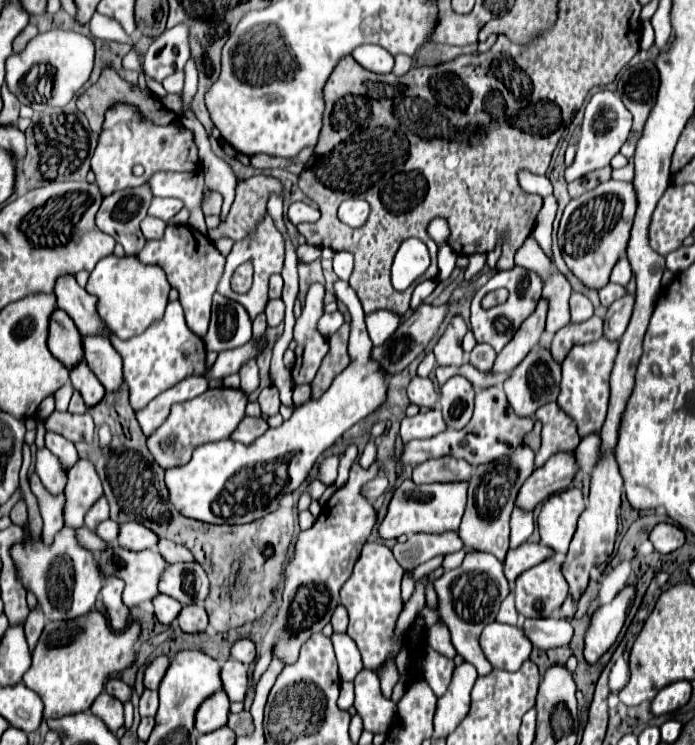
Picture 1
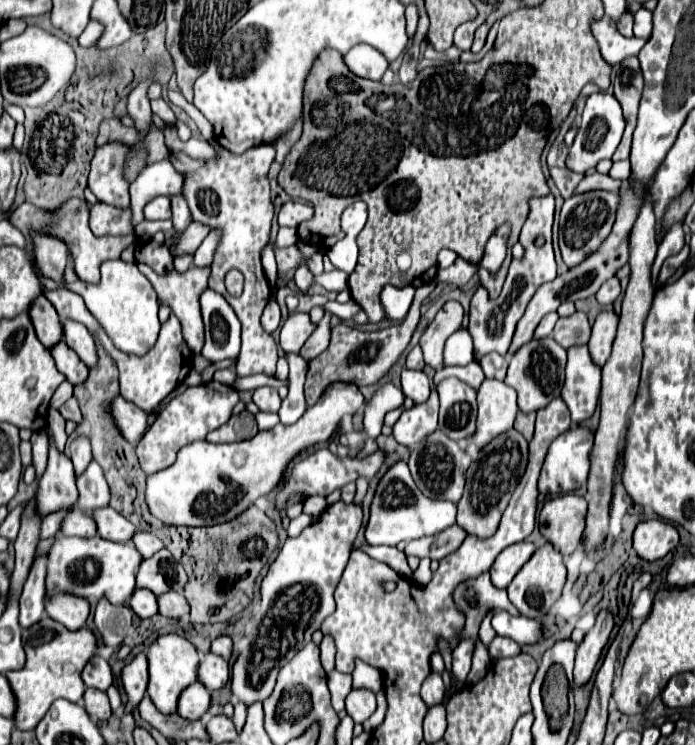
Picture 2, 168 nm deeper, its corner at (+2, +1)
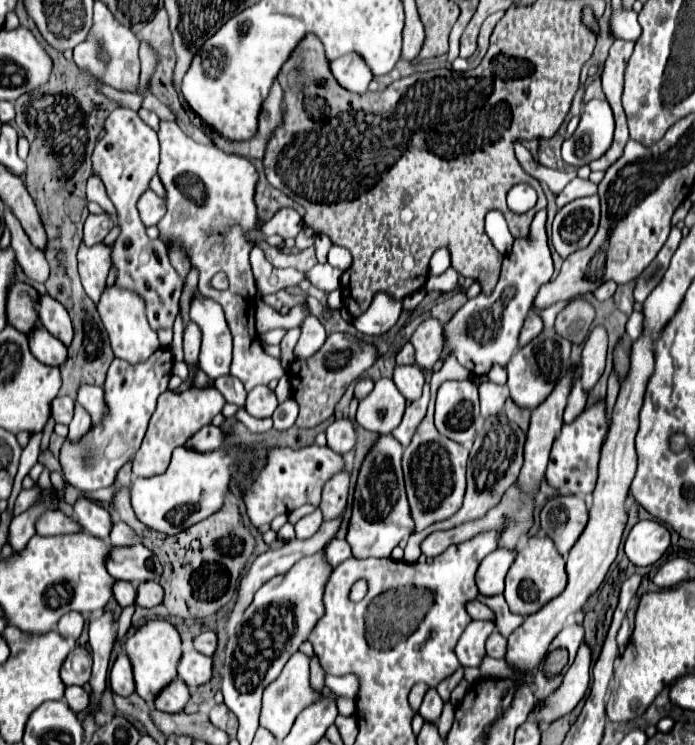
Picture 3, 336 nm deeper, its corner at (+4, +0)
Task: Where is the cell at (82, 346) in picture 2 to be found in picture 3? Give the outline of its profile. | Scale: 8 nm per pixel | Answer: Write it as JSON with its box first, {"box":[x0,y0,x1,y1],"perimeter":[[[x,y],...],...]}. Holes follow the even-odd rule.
{"box":[38,294,74,346],"perimeter":[[[48,294],[40,296],[38,316],[40,316],[40,324],[42,324],[52,336],[56,336],[62,344],[70,346],[70,340],[74,338],[72,320],[70,320],[66,308],[64,308],[58,300],[54,300],[54,298],[48,296]]]}

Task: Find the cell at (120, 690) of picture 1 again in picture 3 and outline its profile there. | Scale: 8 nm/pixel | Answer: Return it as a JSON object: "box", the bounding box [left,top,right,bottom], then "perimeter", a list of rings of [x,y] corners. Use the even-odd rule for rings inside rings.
{"box":[62,646,92,686],"perimeter":[[[76,646],[70,656],[66,658],[62,666],[62,680],[66,686],[84,686],[90,682],[90,672],[92,672],[92,658],[90,652],[82,646]]]}

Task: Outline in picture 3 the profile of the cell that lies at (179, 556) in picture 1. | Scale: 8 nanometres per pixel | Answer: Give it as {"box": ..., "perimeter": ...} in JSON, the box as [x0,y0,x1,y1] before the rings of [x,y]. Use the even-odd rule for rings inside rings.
{"box":[110,522,140,548],"perimeter":[[[114,522],[112,532],[110,532],[110,544],[122,548],[122,544],[140,544],[140,540],[138,540],[136,532],[128,524]]]}

